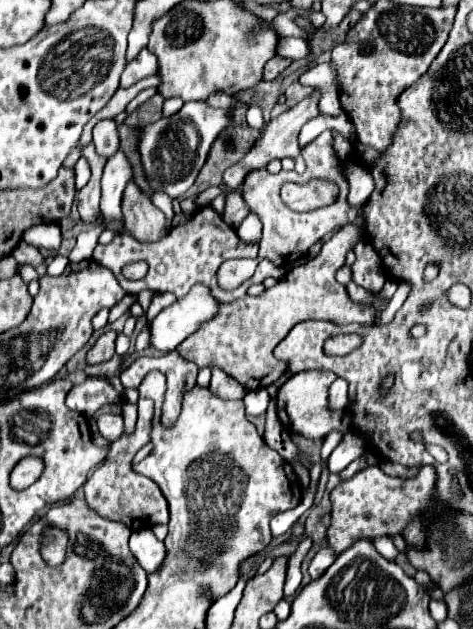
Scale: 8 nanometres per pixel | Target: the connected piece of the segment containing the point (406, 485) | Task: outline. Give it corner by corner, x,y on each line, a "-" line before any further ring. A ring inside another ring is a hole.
368,467
358,471
352,479
342,481
332,493
332,525
328,529
330,547
336,553
348,549
354,541
378,535
394,535
402,533
408,525
410,517
428,509
434,501
434,467
422,467
420,473
412,479
390,477
380,467

